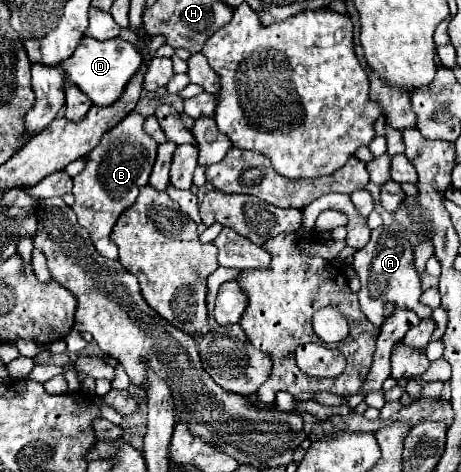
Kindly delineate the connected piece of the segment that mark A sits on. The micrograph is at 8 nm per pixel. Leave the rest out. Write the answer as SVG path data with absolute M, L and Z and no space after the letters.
M381 225L373 231L371 241L359 249L353 257L353 267L359 275L361 281L361 291L359 291L359 305L361 311L365 311L365 317L381 329L385 321L385 303L393 301L397 307L407 307L413 309L421 317L431 317L431 309L427 305L419 303L421 297L421 279L415 269L415 257L413 257L413 247L403 231L397 231L389 225Z

